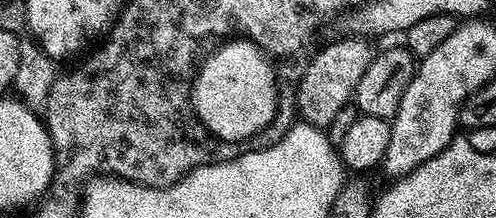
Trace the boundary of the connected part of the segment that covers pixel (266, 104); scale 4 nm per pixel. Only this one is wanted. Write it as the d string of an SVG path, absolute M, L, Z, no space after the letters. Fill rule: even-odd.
M232 39L211 52L199 66L192 103L203 125L223 141L240 143L269 125L278 106L271 62L259 46L247 39Z

